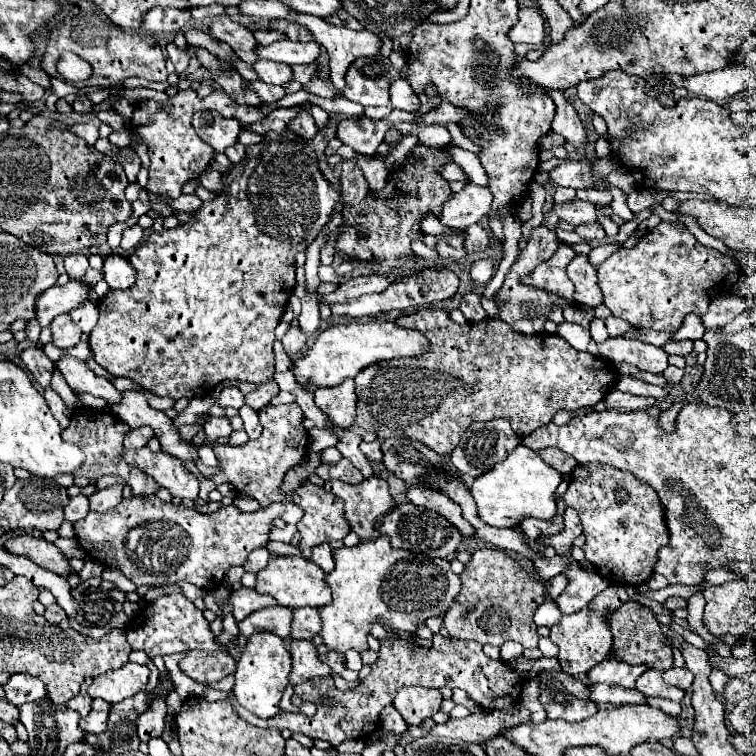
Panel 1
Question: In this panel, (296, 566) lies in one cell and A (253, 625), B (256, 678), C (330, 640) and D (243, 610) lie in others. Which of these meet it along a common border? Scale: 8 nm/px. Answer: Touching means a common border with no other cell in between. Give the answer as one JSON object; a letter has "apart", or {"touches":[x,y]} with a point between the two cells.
{"A":{"touches":[284,606]},"B":"apart","C":{"touches":[329,590]},"D":{"touches":[266,594]}}

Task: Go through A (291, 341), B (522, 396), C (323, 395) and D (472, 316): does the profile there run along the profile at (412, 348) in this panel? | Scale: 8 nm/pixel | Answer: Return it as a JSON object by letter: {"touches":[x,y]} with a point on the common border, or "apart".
{"A":{"touches":[301,353]},"B":{"touches":[400,357]},"C":{"touches":[336,384]},"D":"apart"}

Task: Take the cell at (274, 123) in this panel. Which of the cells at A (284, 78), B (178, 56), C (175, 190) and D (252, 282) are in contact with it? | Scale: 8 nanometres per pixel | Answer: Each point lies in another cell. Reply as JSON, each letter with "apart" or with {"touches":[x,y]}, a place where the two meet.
{"A":"apart","B":"apart","C":{"touches":[254,122]},"D":{"touches":[276,133]}}

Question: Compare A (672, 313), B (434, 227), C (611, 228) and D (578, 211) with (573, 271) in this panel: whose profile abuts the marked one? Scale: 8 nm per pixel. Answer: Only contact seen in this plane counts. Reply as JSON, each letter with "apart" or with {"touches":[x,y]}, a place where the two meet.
{"A":{"touches":[598,286]},"B":"apart","C":"apart","D":"apart"}

